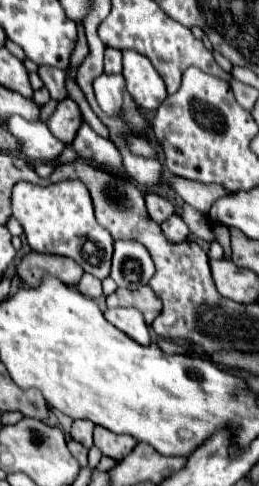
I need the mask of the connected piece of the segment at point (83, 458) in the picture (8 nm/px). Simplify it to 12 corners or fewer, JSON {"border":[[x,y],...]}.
{"border":[[67,439],[69,451],[87,467],[89,449],[75,439]]}

